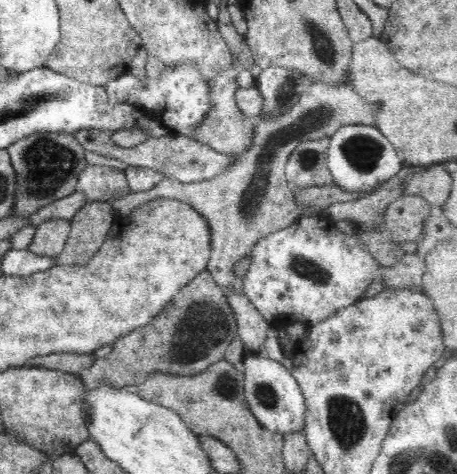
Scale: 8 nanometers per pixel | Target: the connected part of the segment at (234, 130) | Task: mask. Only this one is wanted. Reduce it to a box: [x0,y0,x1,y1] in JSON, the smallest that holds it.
[190,54,258,156]

